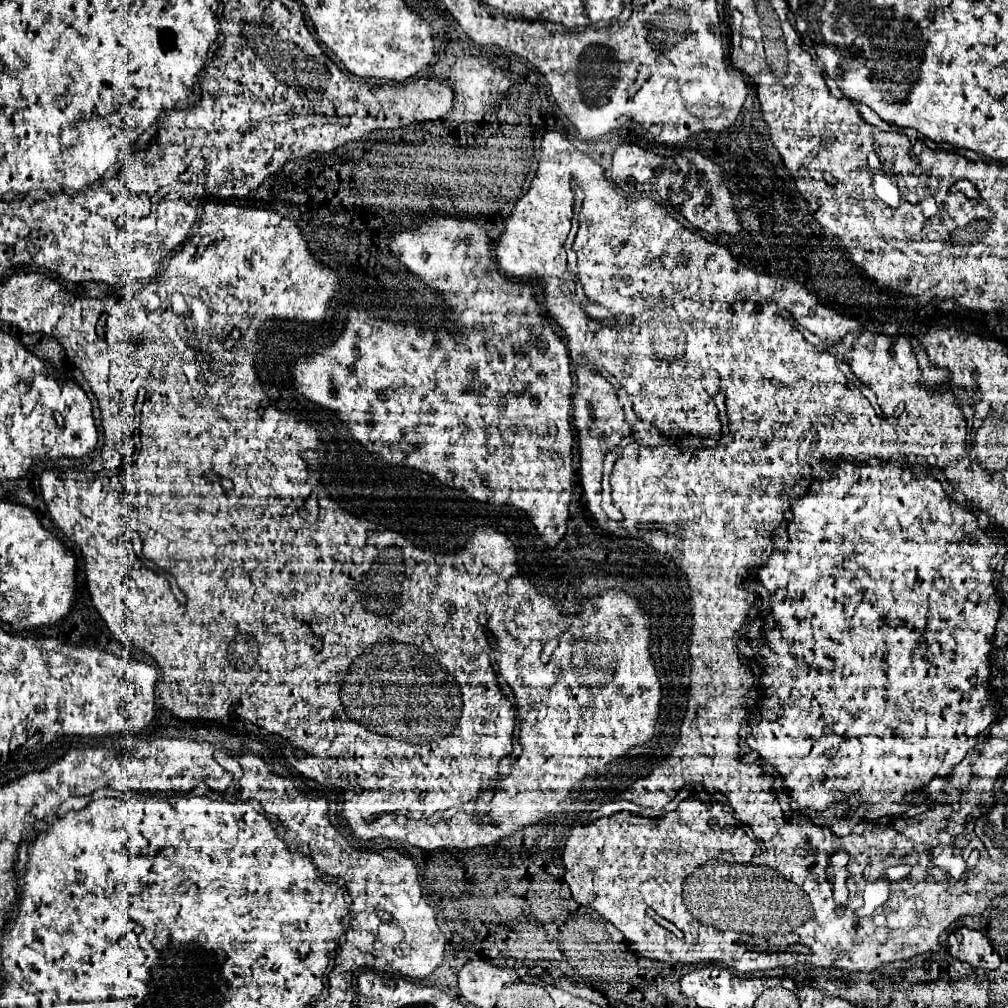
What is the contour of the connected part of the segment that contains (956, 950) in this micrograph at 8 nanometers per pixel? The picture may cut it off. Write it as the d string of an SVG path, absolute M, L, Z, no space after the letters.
M957 928L949 936L949 954L973 968L999 968L999 954L979 930Z

